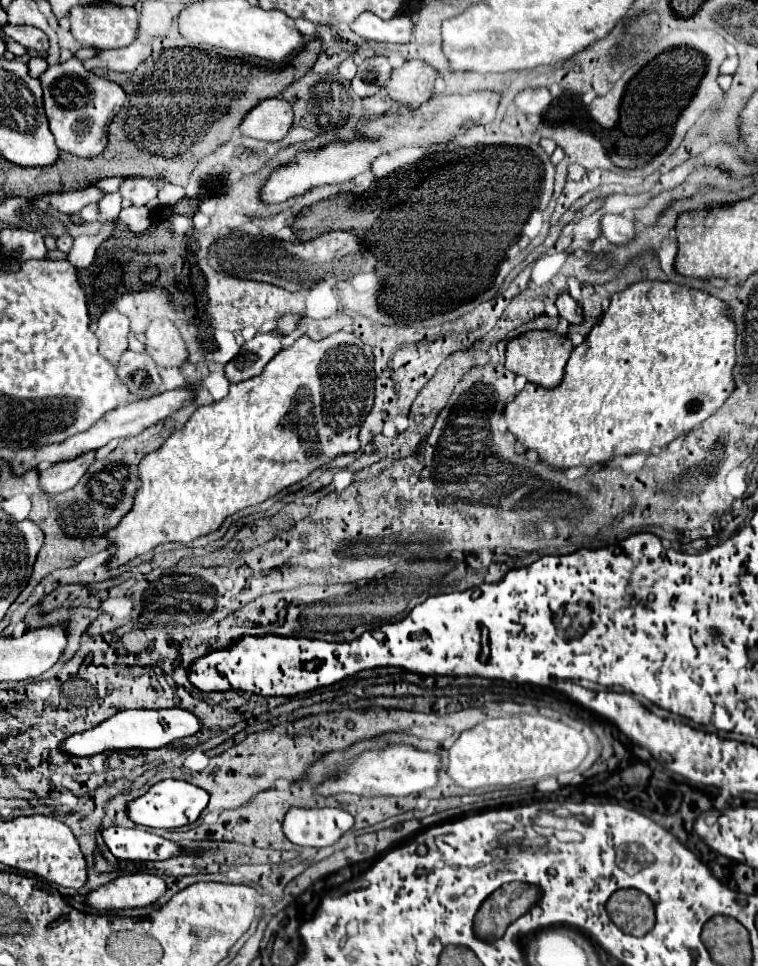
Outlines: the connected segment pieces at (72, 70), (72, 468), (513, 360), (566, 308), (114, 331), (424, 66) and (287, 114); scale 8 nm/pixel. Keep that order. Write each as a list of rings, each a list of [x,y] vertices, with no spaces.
[[[76,57],[58,67],[48,67],[48,71],[40,75],[40,81],[44,89],[44,111],[58,149],[78,157],[96,157],[104,151],[108,143],[108,125],[126,99],[122,87],[92,75]]]
[[[95,451],[70,459],[66,463],[54,463],[40,471],[40,487],[48,493],[62,493],[72,489],[80,477],[88,471],[90,463],[95,459]]]
[[[526,331],[520,337],[514,337],[506,345],[506,367],[516,373],[524,375],[528,381],[538,383],[542,387],[556,387],[562,381],[564,365],[572,353],[572,341],[566,335],[558,335],[556,331]]]
[[[560,293],[556,299],[556,307],[560,311],[560,315],[568,321],[568,323],[582,323],[582,307],[578,301],[574,301],[568,293]]]
[[[116,307],[106,309],[98,319],[96,337],[100,341],[100,355],[118,363],[120,355],[128,349],[128,317],[122,315]]]
[[[410,59],[392,71],[392,77],[386,85],[388,95],[398,103],[410,103],[412,107],[418,107],[432,97],[436,75],[438,71],[426,61]]]
[[[270,97],[260,101],[242,121],[242,135],[260,141],[280,141],[292,127],[292,105],[282,97]]]

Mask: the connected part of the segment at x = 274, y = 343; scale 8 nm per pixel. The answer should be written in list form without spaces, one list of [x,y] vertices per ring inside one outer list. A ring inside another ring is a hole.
[[[276,331],[258,333],[254,339],[246,341],[240,347],[238,355],[230,361],[230,365],[224,367],[224,373],[232,383],[256,377],[264,371],[268,361],[280,349],[282,349],[282,335],[280,333],[276,333]]]

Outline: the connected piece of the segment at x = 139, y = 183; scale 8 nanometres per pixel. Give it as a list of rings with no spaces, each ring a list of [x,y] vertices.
[[[132,177],[132,179],[126,179],[122,185],[120,185],[120,195],[124,199],[128,199],[134,207],[142,207],[146,205],[150,199],[154,199],[158,193],[158,189],[152,185],[152,181],[144,179],[144,177]]]

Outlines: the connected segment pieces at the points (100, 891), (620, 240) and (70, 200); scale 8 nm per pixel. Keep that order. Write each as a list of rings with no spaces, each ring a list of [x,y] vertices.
[[[122,875],[90,891],[84,897],[84,905],[88,905],[96,913],[114,913],[114,909],[128,909],[128,905],[156,903],[165,894],[166,888],[165,881],[156,875]]]
[[[604,215],[600,219],[600,231],[610,243],[624,245],[634,239],[634,221],[622,215]]]
[[[86,187],[80,191],[64,191],[64,193],[52,193],[48,195],[50,205],[66,215],[72,213],[80,213],[80,209],[88,203],[98,203],[104,197],[104,191],[96,189],[96,187]]]

